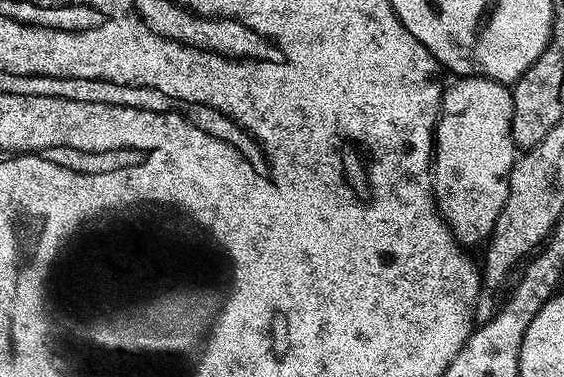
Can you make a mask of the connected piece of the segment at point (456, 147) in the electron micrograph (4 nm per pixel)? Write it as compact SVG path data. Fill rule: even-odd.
M463 76L444 89L439 120L435 124L433 189L439 215L460 247L482 247L491 237L497 216L501 216L501 208L505 208L505 200L509 196L509 176L517 157L512 128L513 96L504 83L495 82L491 78Z

